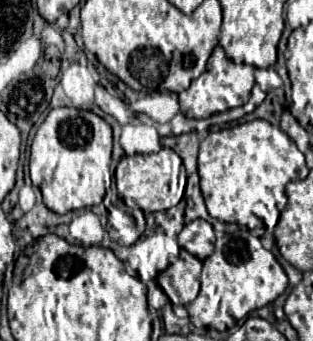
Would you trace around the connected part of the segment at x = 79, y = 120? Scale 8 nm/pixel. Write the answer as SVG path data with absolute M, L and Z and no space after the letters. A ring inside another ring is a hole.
M74 107L52 109L34 135L30 155L30 177L40 187L44 205L60 215L100 205L106 193L104 173L110 172L112 147L112 129L102 117Z

